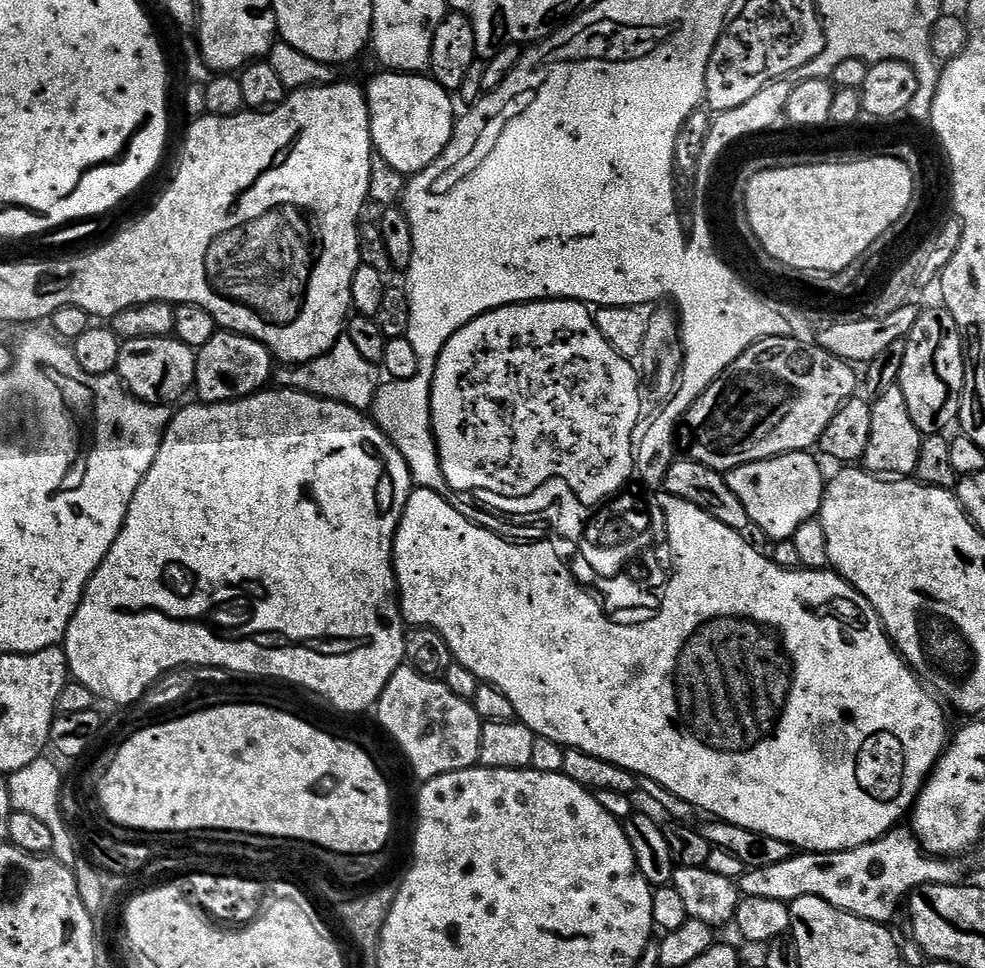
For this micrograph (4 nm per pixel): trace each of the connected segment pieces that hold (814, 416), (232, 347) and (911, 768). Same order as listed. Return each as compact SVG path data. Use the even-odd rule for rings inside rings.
M771 336L765 340L759 340L757 344L750 346L750 350L742 353L701 396L691 401L686 415L686 424L688 421L688 428L692 431L691 459L710 466L715 472L727 474L731 468L737 468L743 464L758 462L759 460L768 460L771 456L785 456L788 452L807 452L815 449L820 443L826 426L830 426L830 418L834 418L834 414L838 414L838 410L847 400L853 399L857 395L856 372L857 369L849 364L847 360L830 354L825 348L816 344L804 345L792 336Z
M217 330L214 338L196 352L194 392L205 404L225 404L263 392L274 376L274 357L262 342L237 332Z
M638 455L638 466L634 466L634 470L628 470L628 476L624 477L624 480L616 488L613 488L612 492L601 497L598 500L598 506L592 506L588 524L580 522L578 528L574 526L574 534L576 534L574 536L574 548L584 548L584 582L582 582L578 572L576 572L574 554L558 554L556 545L565 544L568 548L572 548L572 536L564 536L562 532L556 532L558 528L554 528L554 534L547 542L503 540L498 534L462 518L462 514L458 514L458 510L454 510L454 506L450 506L450 502L446 502L446 498L438 495L434 490L413 487L410 498L404 507L404 513L396 531L396 541L392 547L392 565L396 567L396 587L400 601L400 615L403 616L405 625L414 628L433 628L435 632L442 634L442 638L446 638L446 642L450 646L453 661L466 666L466 670L470 670L470 674L474 674L483 683L492 684L498 690L502 690L502 694L506 694L506 698L510 698L511 704L514 705L517 720L521 724L525 724L536 737L550 738L550 742L558 742L565 750L577 748L586 754L594 754L594 758L602 758L614 766L622 766L626 770L630 770L637 778L653 779L654 782L658 782L659 786L665 787L670 793L692 804L701 813L702 811L709 812L707 814L709 817L725 820L734 826L742 826L746 830L754 830L758 834L770 834L770 838L778 838L782 842L792 845L793 849L803 850L804 852L845 852L851 848L874 842L886 833L893 831L899 825L896 823L903 816L905 819L911 813L912 806L916 802L916 795L924 787L925 780L932 775L932 769L940 761L950 743L948 720L944 717L945 705L933 695L929 685L913 672L909 664L904 661L904 657L896 651L896 646L889 638L879 614L874 610L874 606L870 606L870 602L866 602L866 598L859 590L849 586L841 576L836 575L835 571L797 570L791 572L785 568L780 568L765 553L763 556L747 540L749 538L747 535L730 530L730 526L722 526L722 522L718 522L718 518L710 518L710 514L706 514L706 510L698 510L698 506L694 506L690 502L682 502L682 498L674 498L669 492L661 491L661 488L661 485L652 484L652 479L647 477L647 470L642 464L640 455ZM612 606L616 610L616 614L614 614L616 626L606 623Z

